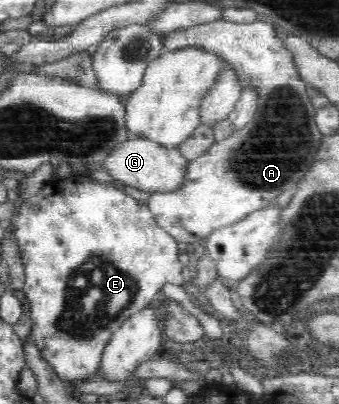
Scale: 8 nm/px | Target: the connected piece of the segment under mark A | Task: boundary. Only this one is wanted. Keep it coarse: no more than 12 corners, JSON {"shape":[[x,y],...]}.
{"shape":[[269,20],[172,31],[258,94],[252,121],[151,193],[192,245],[291,192],[323,135]]}

